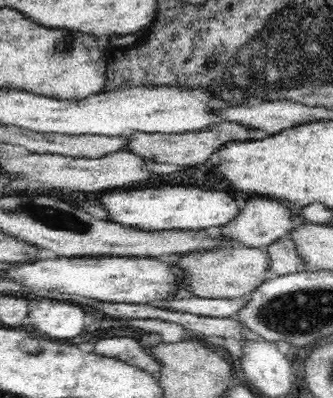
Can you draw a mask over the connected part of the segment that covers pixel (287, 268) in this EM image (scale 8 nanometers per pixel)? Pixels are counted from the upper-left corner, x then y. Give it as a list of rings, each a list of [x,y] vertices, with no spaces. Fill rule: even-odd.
[[[287,236],[279,237],[274,243],[264,247],[270,256],[270,272],[274,276],[293,275],[306,272],[310,266],[300,260],[294,242]]]

